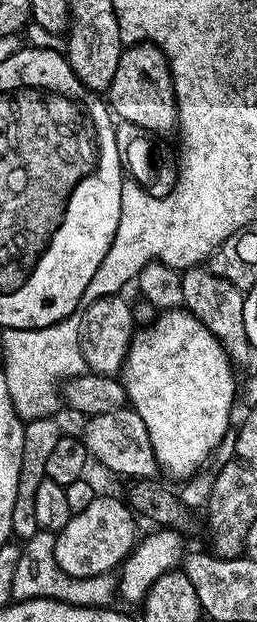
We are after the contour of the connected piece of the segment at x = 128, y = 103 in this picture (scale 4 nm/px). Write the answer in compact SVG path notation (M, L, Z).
M137 42L122 51L115 77L107 91L107 100L114 115L121 120L133 122L149 133L159 136L177 126L177 98L174 96L173 77L166 56L153 43Z

